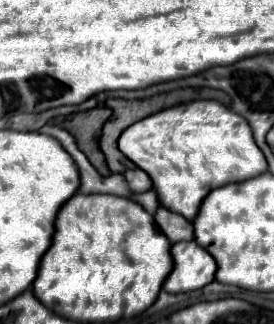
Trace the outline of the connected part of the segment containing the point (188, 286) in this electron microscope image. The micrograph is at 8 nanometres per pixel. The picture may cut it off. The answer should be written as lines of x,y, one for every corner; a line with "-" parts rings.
194,240
176,242
170,250
170,254
174,260
174,268
168,274
168,278
164,280
162,290
190,292
190,290
198,290
214,280
216,262

